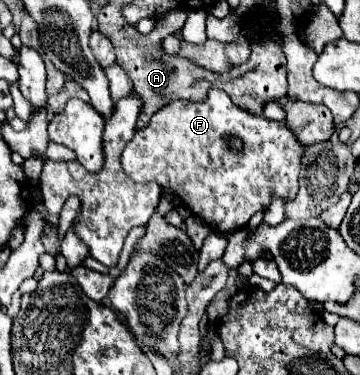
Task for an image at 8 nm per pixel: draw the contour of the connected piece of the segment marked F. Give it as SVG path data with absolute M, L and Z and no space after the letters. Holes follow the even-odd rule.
M210 89L210 95L202 103L192 101L174 101L154 113L148 127L140 129L134 139L126 145L122 153L122 169L136 183L158 183L164 189L170 189L174 197L180 199L188 211L202 219L216 233L232 233L242 229L256 211L264 211L272 197L292 201L298 193L298 175L300 159L304 155L304 145L296 135L280 121L264 119L250 115L236 107L230 97L220 89ZM224 133L238 135L244 139L244 151L232 151L222 139Z

